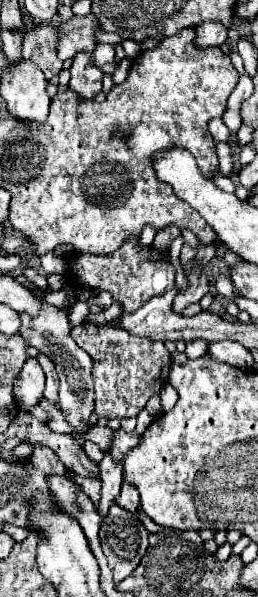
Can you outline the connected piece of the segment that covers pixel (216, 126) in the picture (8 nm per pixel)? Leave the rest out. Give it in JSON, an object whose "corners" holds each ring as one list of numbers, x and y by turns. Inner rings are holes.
{"corners":[[212,118,212,120,208,122,208,132,210,132,210,136,212,136,214,140,228,142,228,138,230,138,230,130,228,130,228,126,222,122,222,118]]}

